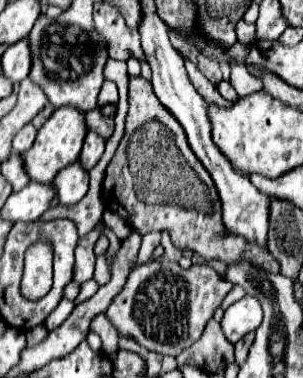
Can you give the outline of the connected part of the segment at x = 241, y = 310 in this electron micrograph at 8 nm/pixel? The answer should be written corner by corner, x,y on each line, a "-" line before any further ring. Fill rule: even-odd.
243,296
235,304
231,304
225,310
225,316
221,320
221,328
225,336
235,344
241,340
247,332
255,330
261,324
261,304
253,296

